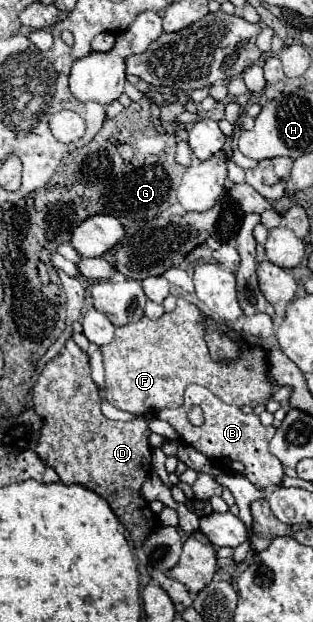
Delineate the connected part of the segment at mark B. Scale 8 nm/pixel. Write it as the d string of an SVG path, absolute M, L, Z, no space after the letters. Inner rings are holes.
M189 385L187 391L185 391L183 405L175 407L175 409L159 411L157 419L163 419L169 425L173 425L175 431L181 435L181 439L187 445L191 445L197 451L205 453L209 459L213 459L213 461L223 461L223 459L241 461L245 465L245 469L247 469L245 477L257 487L279 485L281 479L283 479L283 465L267 449L267 445L269 445L269 441L271 441L271 437L275 433L275 427L261 425L261 421L259 421L259 417L255 413L245 415L245 413L241 413L241 409L237 409L233 405L225 405L221 399L217 399L209 389L205 389L201 385ZM189 405L199 405L203 409L205 423L201 427L193 427L187 421Z

